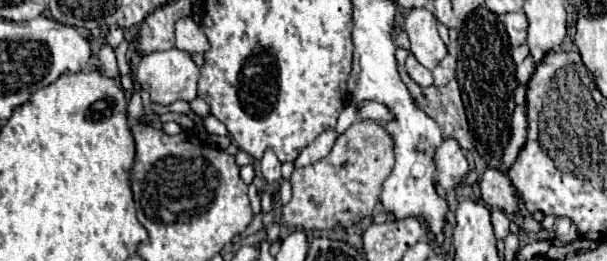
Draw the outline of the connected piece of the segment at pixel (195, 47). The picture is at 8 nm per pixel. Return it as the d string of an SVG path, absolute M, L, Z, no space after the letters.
M184 17L176 23L176 47L188 53L206 53L210 43L192 17Z

